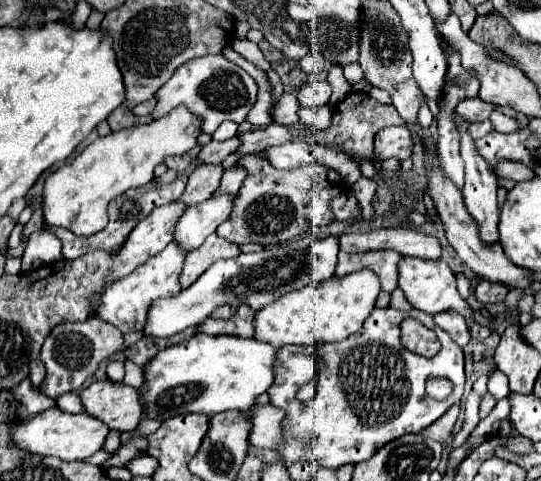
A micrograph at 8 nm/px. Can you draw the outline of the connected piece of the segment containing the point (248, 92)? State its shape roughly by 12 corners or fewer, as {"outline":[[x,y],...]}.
{"outline":[[223,55],[181,65],[153,117],[183,103],[203,133],[243,123],[257,85]]}

